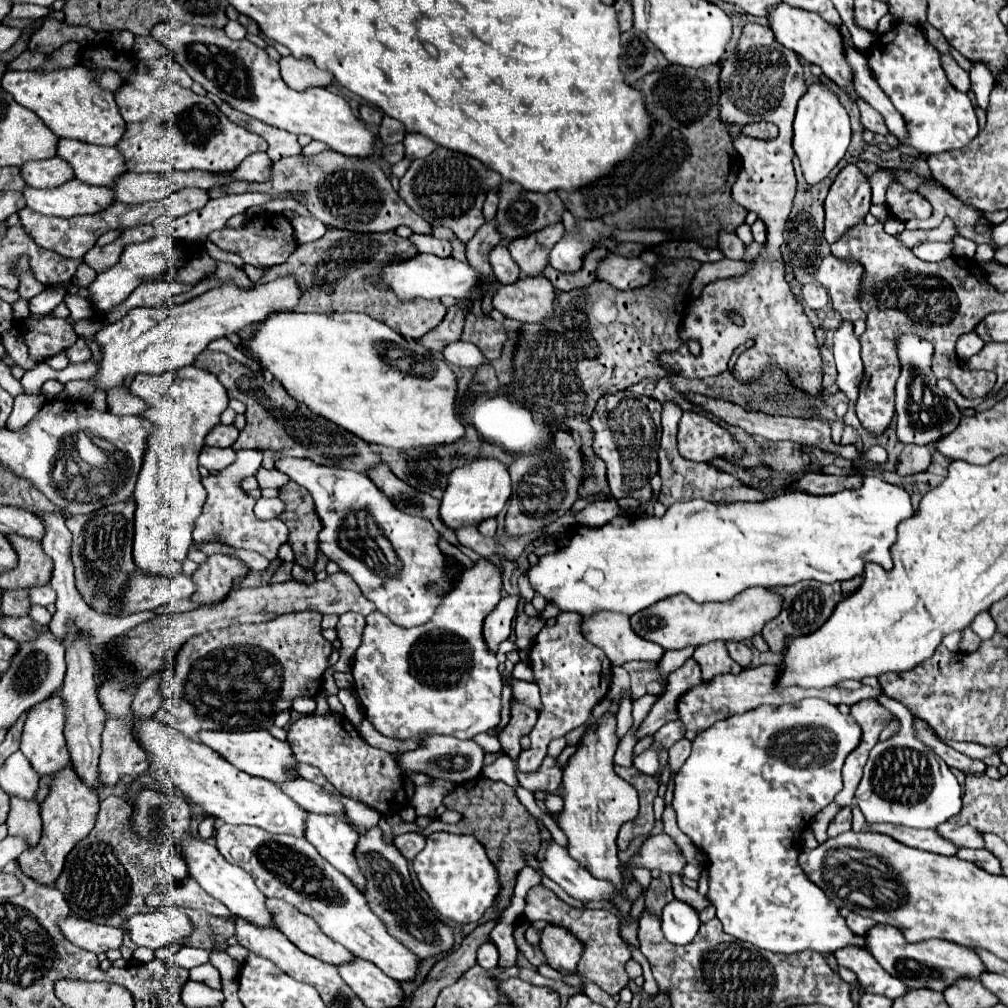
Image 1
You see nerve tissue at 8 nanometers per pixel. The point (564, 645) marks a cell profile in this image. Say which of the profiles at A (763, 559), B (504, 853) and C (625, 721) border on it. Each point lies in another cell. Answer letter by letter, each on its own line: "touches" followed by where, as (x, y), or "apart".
A: touches (572, 612)
B: touches (497, 781)
C: apart

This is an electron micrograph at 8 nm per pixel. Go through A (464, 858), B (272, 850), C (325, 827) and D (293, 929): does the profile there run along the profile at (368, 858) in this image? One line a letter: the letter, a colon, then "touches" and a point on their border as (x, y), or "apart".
A: touches (440, 916)
B: touches (387, 929)
C: touches (359, 865)
D: apart

